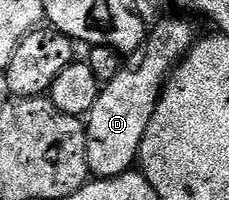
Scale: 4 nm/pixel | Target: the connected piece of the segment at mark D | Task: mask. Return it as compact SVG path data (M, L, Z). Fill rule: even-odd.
M179 19L183 20L163 20L156 28L154 25L148 31L145 51L138 57L139 64L132 68L131 65L124 66L117 78L106 81L100 87L97 102L93 102L93 110L85 118L87 161L92 177L112 180L114 176L132 171L138 161L139 147L145 138L145 130L149 130L149 122L159 104L163 85L197 39L194 26L187 21L190 19Z

